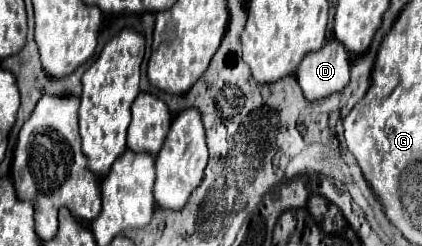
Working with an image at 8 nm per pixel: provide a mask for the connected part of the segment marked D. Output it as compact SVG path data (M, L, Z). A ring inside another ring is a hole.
M327 41L319 51L311 51L297 67L297 81L309 101L339 93L349 83L349 51L337 41Z

